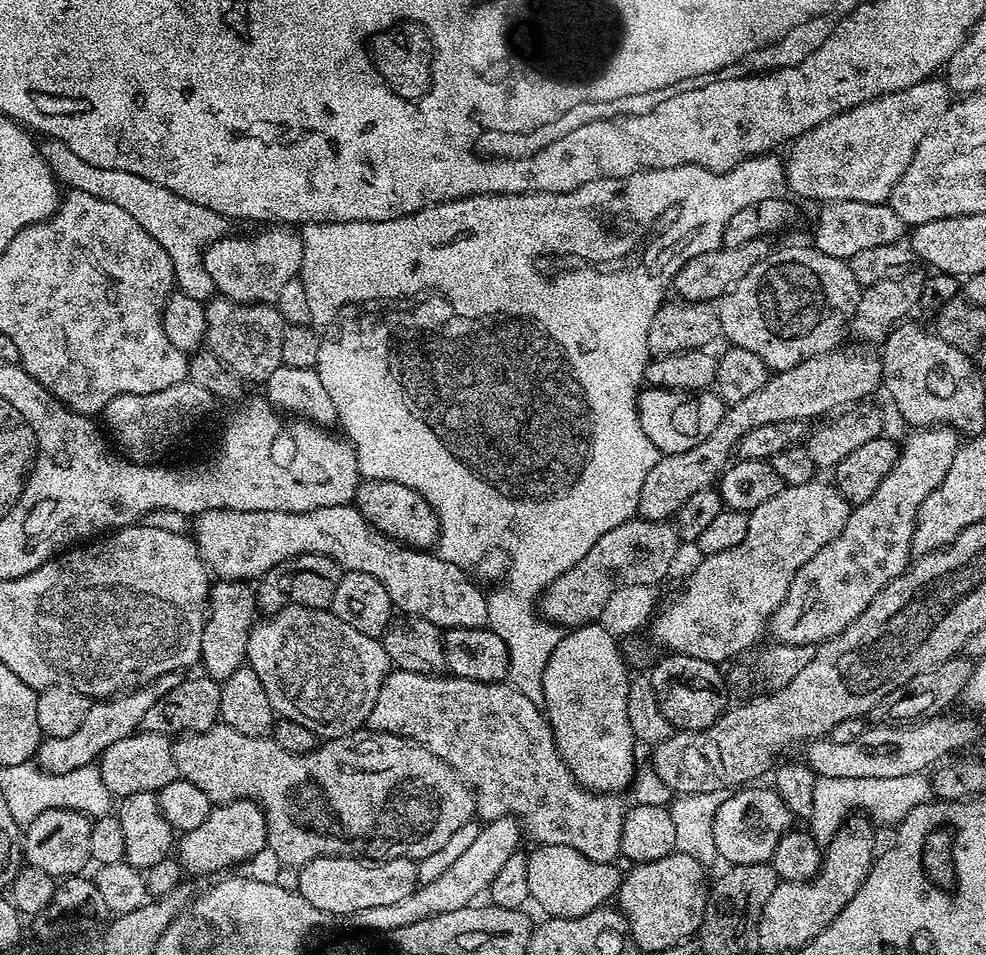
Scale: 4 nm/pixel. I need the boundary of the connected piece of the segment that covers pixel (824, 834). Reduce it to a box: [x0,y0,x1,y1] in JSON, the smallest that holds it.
[810,773,933,846]

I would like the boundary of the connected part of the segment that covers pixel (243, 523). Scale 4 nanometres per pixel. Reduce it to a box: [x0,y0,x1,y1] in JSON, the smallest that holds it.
[191,503,488,630]

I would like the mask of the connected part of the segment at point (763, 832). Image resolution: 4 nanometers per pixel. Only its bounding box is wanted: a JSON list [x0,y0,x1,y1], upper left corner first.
[714,786,793,865]

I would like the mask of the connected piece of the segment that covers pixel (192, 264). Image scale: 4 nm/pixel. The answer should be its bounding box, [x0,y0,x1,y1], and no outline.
[38,138,225,302]

